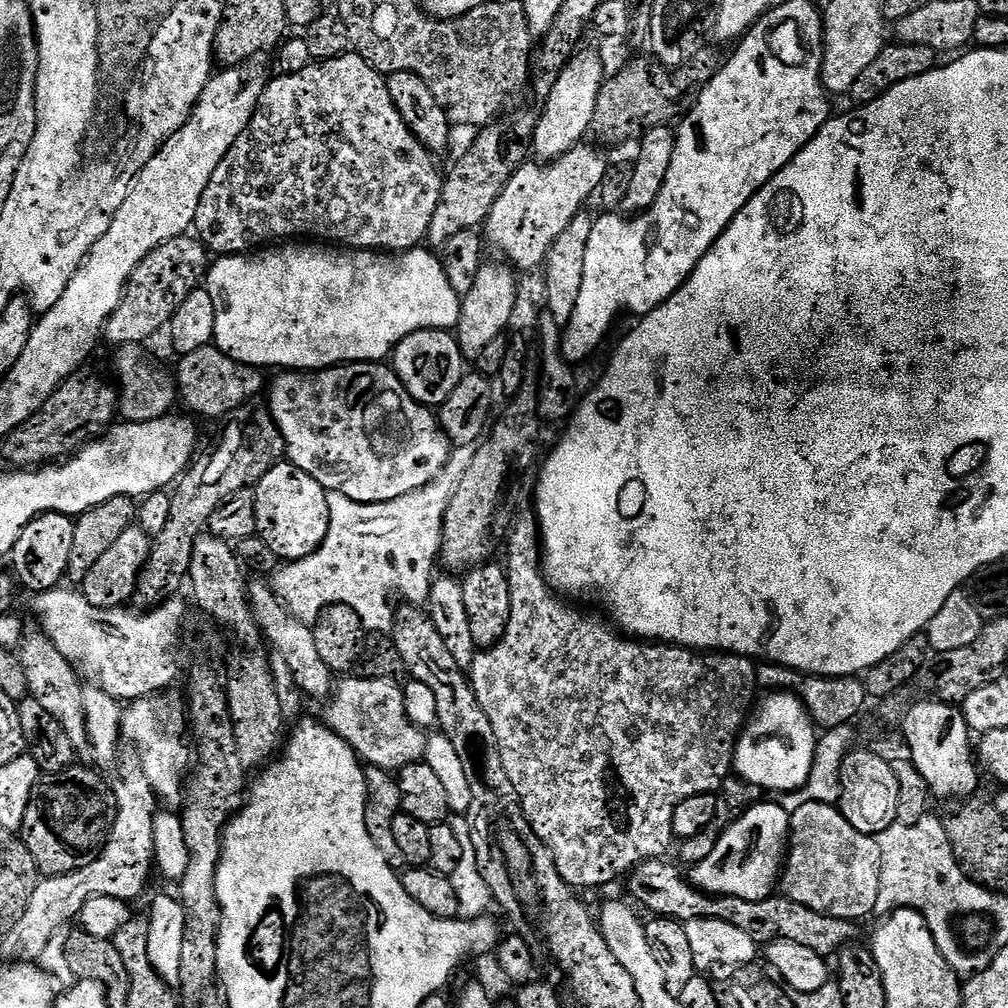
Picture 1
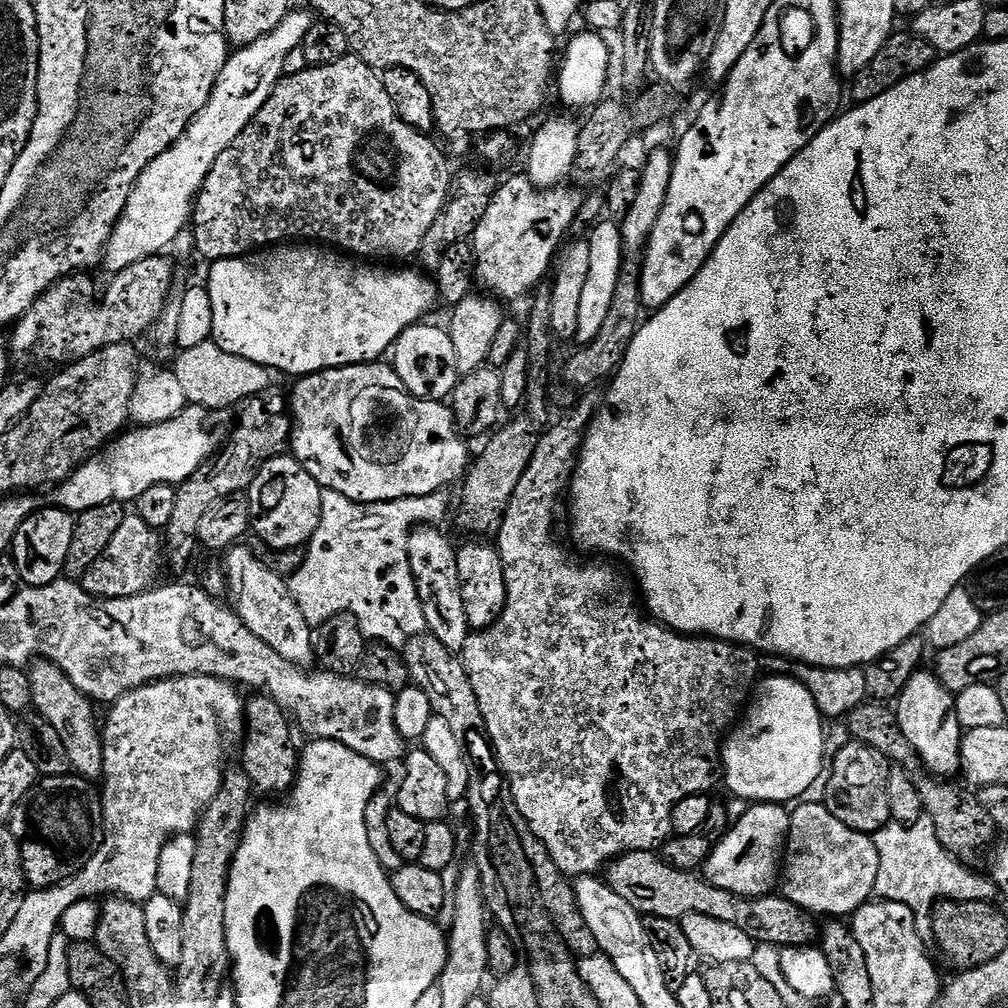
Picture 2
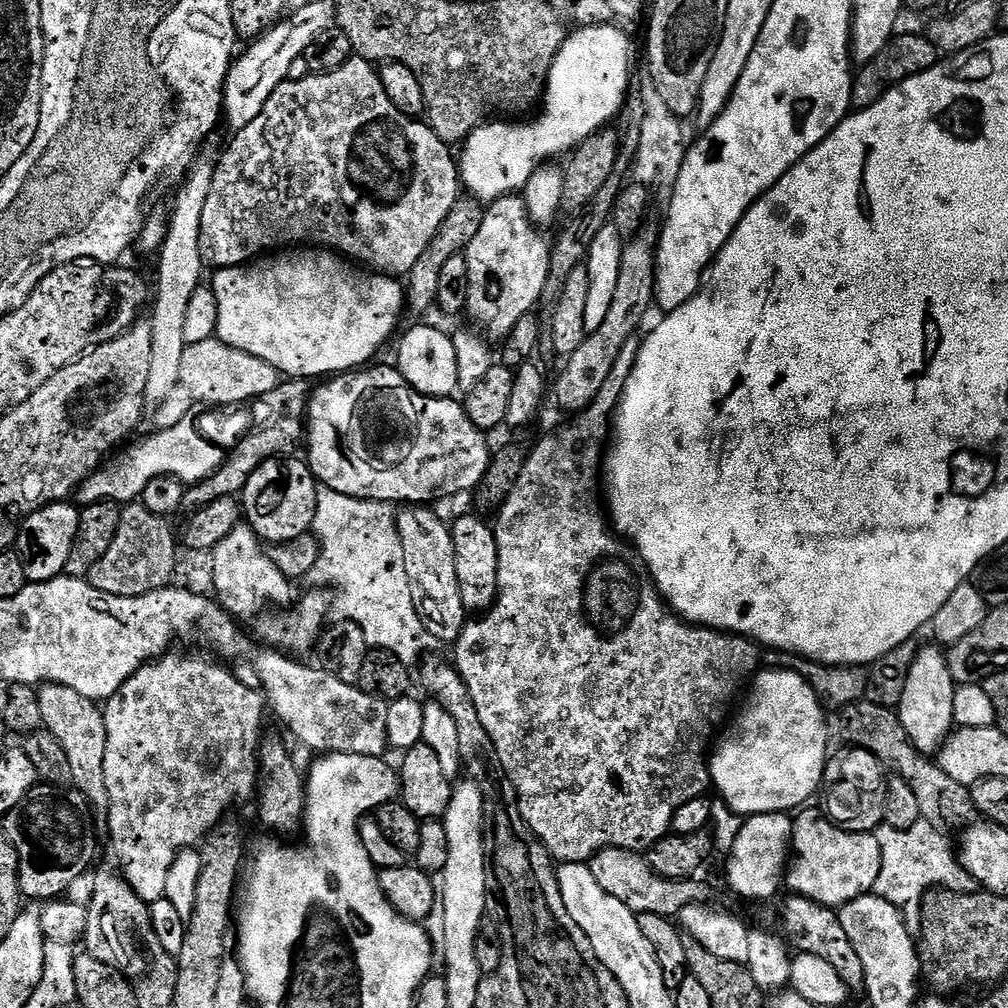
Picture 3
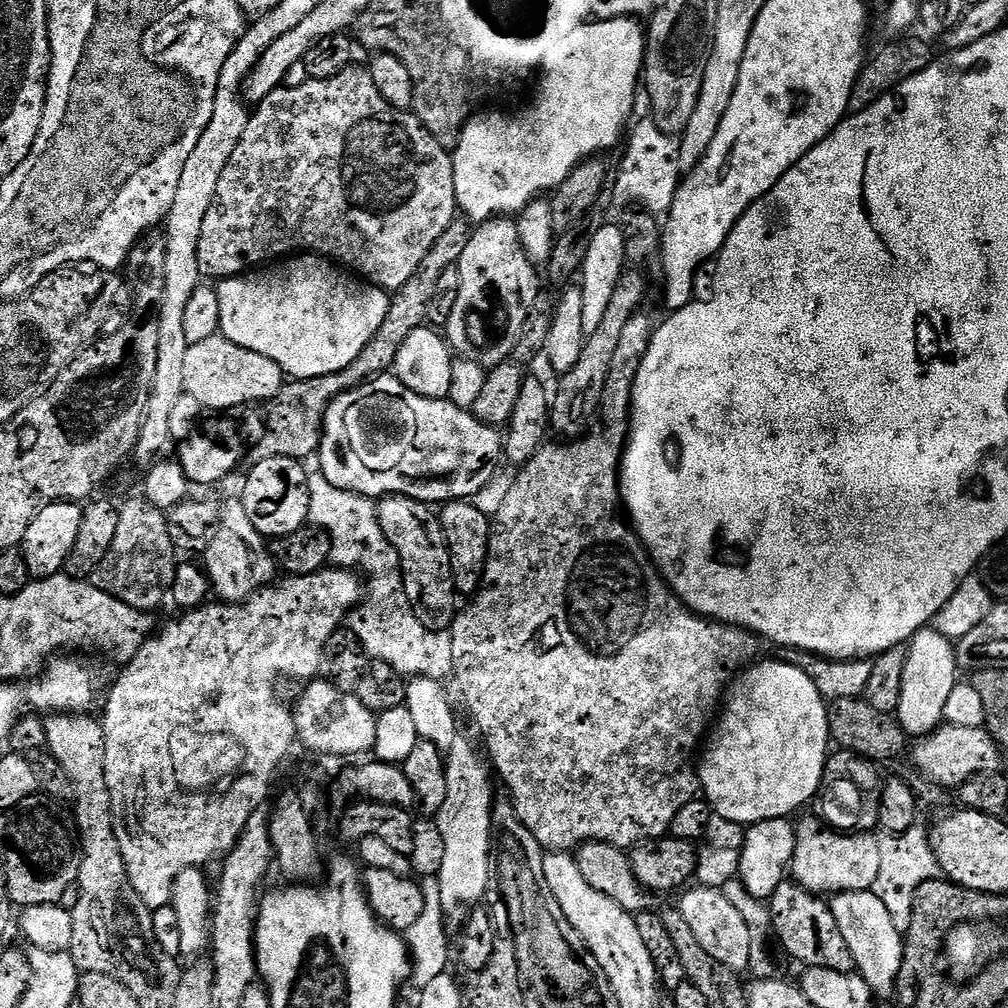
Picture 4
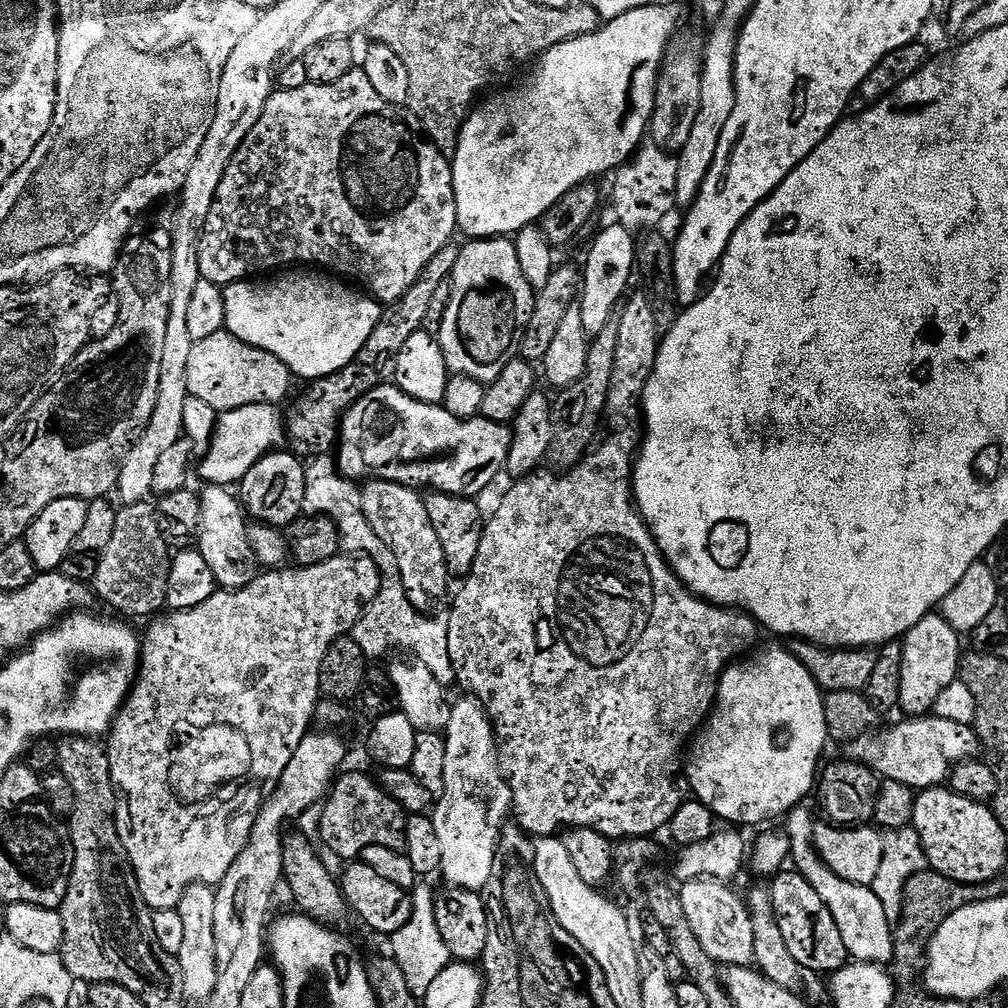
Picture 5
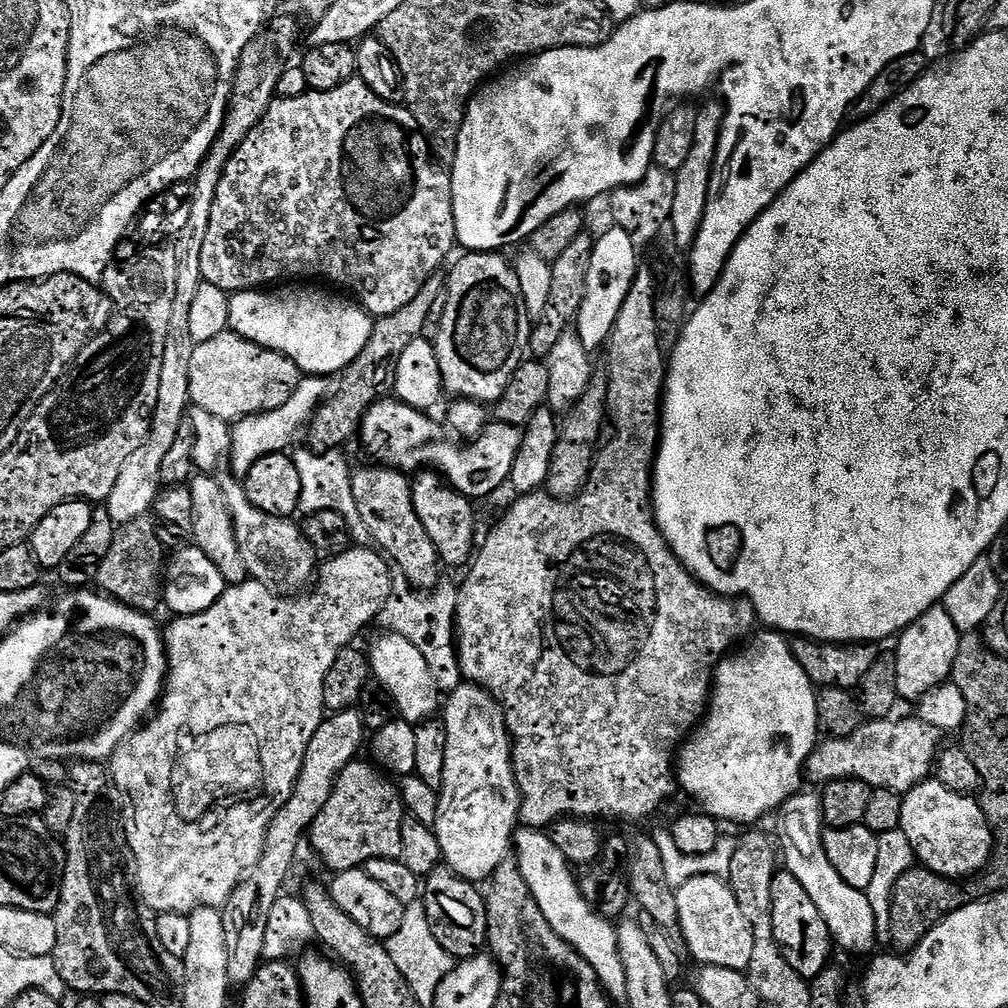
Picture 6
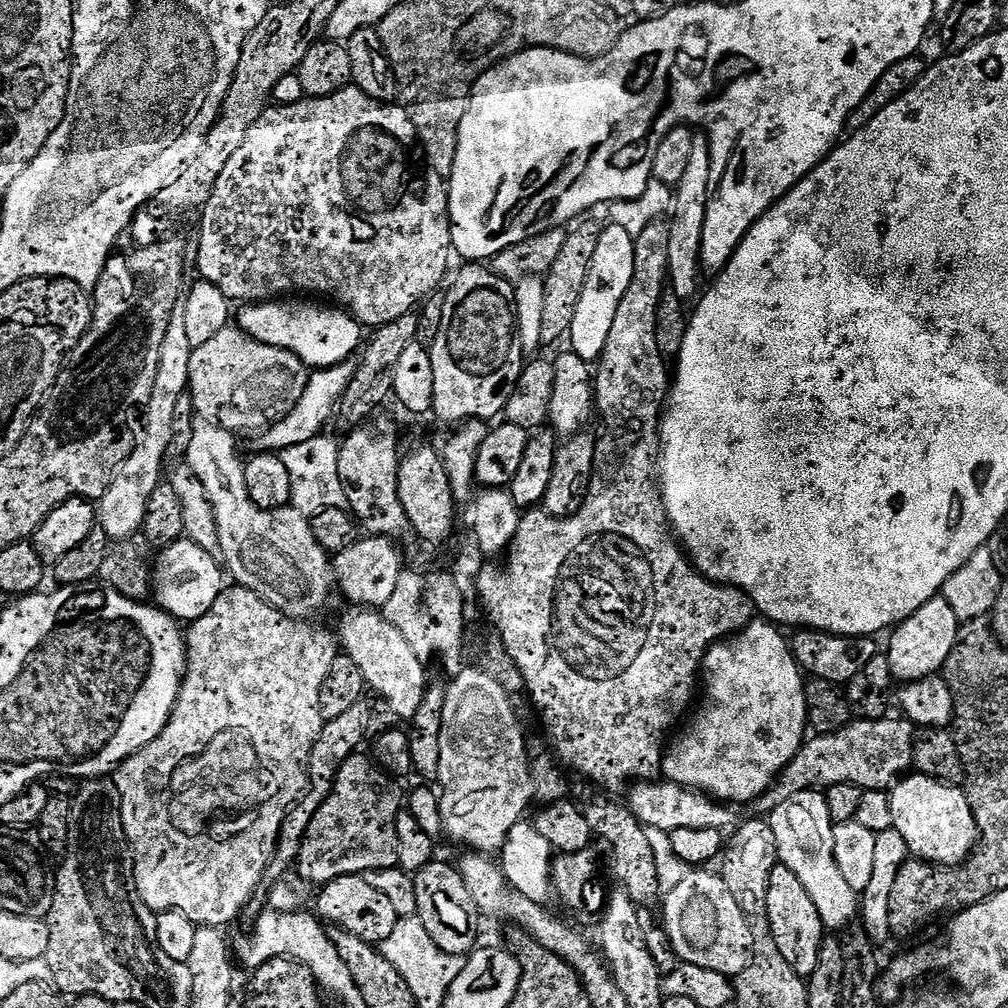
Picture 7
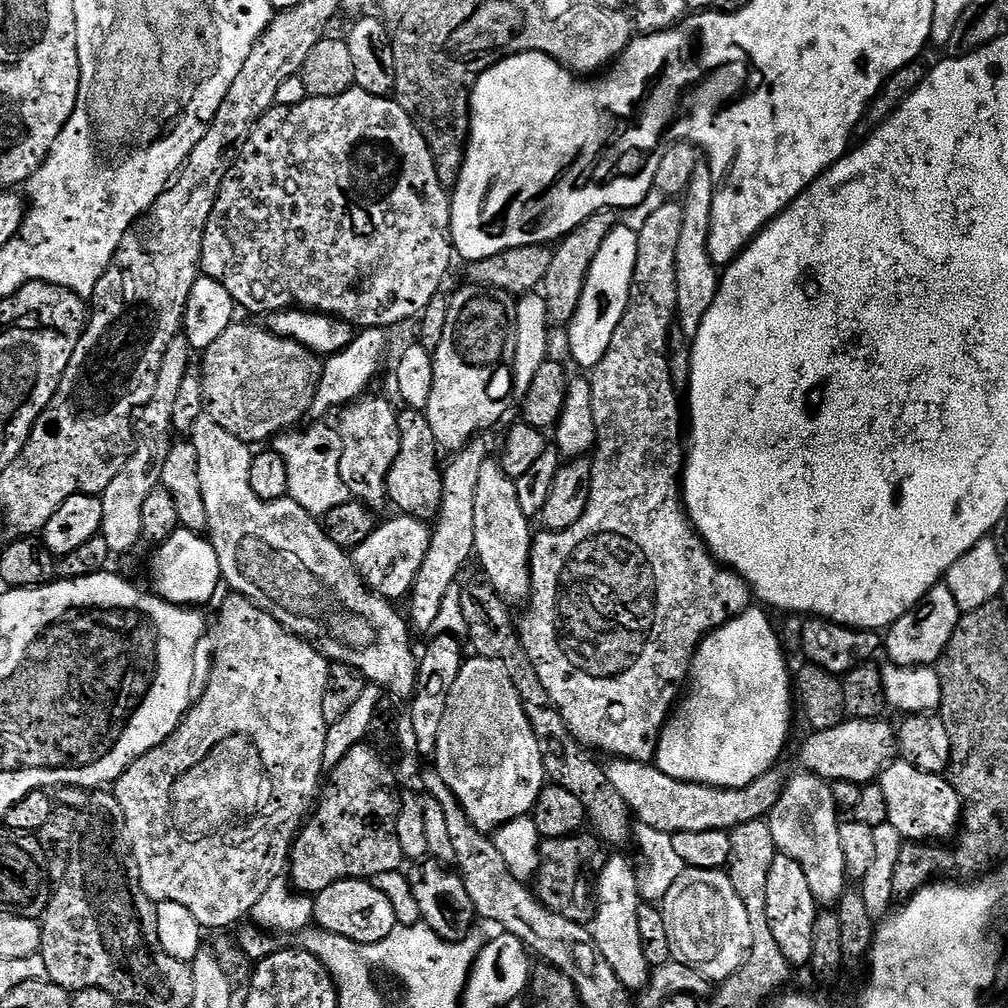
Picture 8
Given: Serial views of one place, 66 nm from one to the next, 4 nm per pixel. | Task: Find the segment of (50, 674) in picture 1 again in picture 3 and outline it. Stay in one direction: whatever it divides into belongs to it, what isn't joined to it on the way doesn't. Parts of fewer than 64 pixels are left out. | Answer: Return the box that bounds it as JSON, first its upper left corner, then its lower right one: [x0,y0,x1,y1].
[39,684,108,813]

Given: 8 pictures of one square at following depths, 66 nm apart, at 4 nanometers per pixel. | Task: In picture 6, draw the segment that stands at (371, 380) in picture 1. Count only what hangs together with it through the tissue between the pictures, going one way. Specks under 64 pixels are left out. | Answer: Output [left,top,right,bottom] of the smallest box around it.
[358,398,524,498]

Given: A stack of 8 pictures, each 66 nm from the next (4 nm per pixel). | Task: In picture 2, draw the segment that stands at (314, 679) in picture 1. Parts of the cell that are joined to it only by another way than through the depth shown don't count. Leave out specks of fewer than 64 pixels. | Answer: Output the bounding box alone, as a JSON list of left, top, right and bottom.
[222,546,316,670]

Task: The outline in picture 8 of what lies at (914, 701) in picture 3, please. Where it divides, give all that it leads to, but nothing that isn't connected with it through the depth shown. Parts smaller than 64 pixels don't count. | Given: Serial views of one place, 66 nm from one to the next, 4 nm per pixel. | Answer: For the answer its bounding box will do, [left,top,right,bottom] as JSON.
[882,583,961,668]

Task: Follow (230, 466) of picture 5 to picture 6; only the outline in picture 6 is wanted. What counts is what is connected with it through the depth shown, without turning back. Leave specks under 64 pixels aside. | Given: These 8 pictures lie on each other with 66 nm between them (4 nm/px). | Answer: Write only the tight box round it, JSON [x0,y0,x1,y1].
[227,375,330,478]

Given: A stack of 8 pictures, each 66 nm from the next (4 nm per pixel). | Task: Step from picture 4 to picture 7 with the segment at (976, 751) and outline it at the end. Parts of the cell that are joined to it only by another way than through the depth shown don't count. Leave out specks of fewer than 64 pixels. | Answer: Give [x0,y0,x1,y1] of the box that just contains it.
[747,718,914,818]

